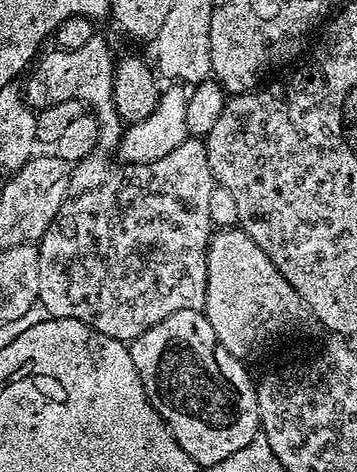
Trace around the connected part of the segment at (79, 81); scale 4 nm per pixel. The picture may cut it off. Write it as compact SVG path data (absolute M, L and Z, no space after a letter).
M94 34L79 46L79 50L57 48L52 51L37 65L32 65L33 73L23 84L26 104L34 110L68 100L80 100L88 107L90 104L97 117L99 138L93 152L76 161L69 178L69 195L65 197L65 204L59 206L59 214L55 214L51 226L47 226L40 238L37 298L50 317L78 320L89 324L99 334L132 342L139 334L151 330L151 326L179 310L204 309L211 237L209 207L213 204L215 189L205 142L201 138L186 138L171 150L171 154L164 154L157 161L116 164L109 152L116 153L120 149L123 121L113 105L115 60L113 64L108 42L100 34Z

